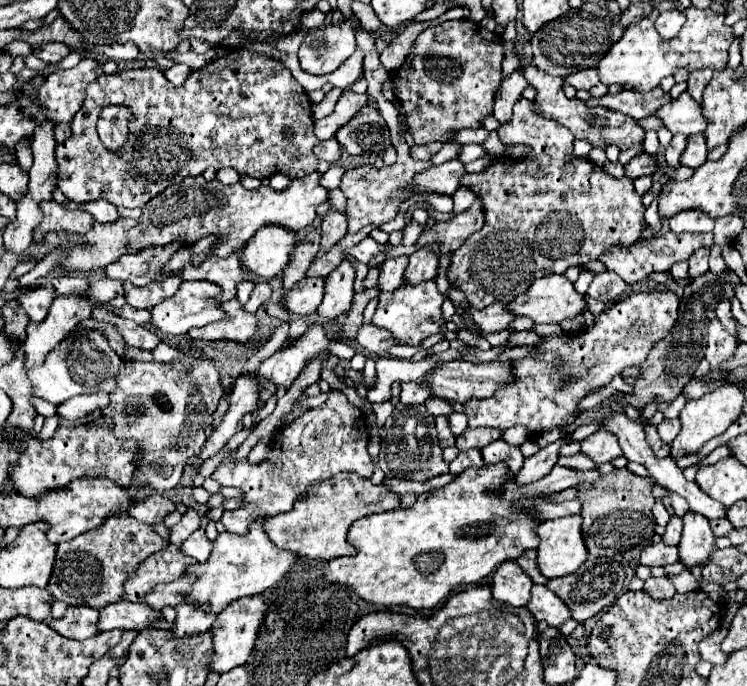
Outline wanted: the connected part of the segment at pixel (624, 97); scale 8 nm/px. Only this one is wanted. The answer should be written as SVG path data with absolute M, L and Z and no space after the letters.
M660 87L640 93L640 91L628 91L622 89L618 95L604 95L600 99L588 99L586 105L592 107L606 107L612 111L620 111L632 119L650 117L668 101L672 101L670 93L664 92Z

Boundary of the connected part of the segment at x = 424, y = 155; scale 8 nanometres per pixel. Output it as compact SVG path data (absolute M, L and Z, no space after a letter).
M432 141L432 145L412 145L412 147L410 147L410 153L412 153L412 159L428 161L434 153L438 153L440 147L442 147L440 141Z

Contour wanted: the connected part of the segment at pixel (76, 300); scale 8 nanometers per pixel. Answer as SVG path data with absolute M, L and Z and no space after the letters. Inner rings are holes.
M58 295L42 323L28 325L26 339L26 369L42 365L44 357L56 347L72 329L92 315L92 301L88 295Z

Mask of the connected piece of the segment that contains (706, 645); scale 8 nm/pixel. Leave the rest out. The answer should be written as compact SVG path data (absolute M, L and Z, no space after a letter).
M718 627L712 635L708 635L702 643L700 643L700 657L710 661L712 665L720 665L728 659L728 655L722 653L720 643L724 639L724 627Z

